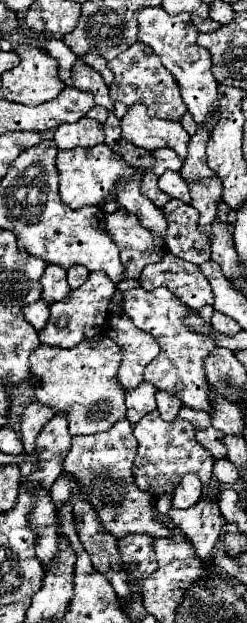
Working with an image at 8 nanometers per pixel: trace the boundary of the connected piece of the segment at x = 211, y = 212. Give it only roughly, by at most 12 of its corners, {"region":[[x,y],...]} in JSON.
{"region":[[216,176],[188,182],[192,206],[200,212],[200,232],[210,224],[222,200]]}

